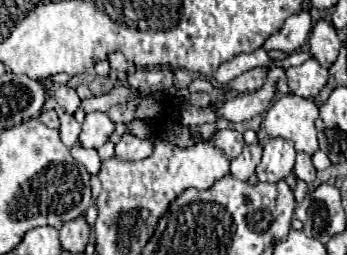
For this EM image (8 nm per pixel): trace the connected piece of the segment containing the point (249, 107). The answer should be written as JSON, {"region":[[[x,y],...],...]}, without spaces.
{"region":[[[270,67],[264,85],[258,91],[224,101],[222,105],[218,105],[218,113],[228,121],[248,121],[254,115],[262,115],[274,101],[276,83],[284,77],[284,73],[286,71],[282,67]]]}

